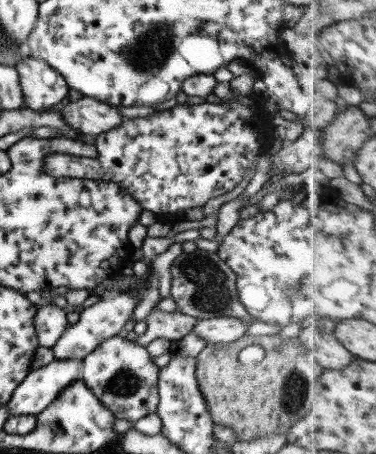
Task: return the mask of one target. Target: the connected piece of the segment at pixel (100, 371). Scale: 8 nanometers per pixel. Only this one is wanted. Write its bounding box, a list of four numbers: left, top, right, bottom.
[79,334,159,423]

